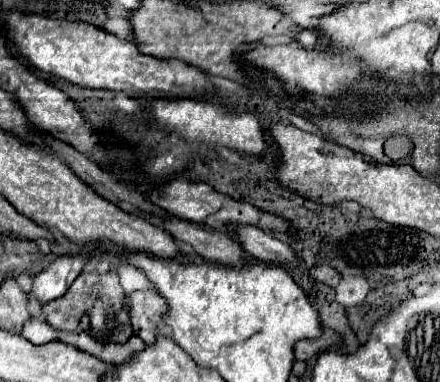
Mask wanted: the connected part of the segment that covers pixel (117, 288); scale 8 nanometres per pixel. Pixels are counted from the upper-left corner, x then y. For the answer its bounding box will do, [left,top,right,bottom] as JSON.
[42,271,134,343]

